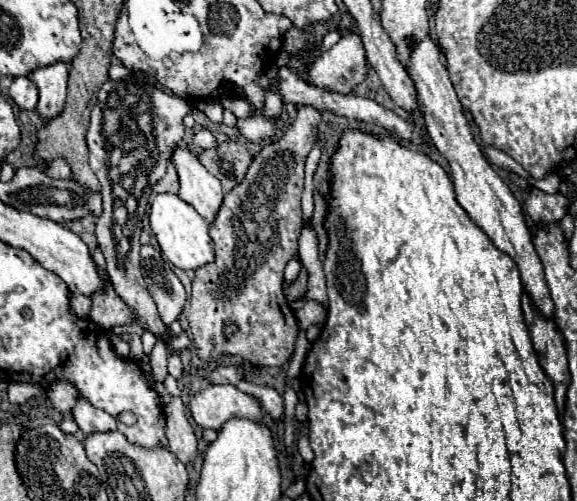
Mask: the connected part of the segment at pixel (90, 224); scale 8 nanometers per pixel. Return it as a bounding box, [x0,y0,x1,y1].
[65,214,97,254]

